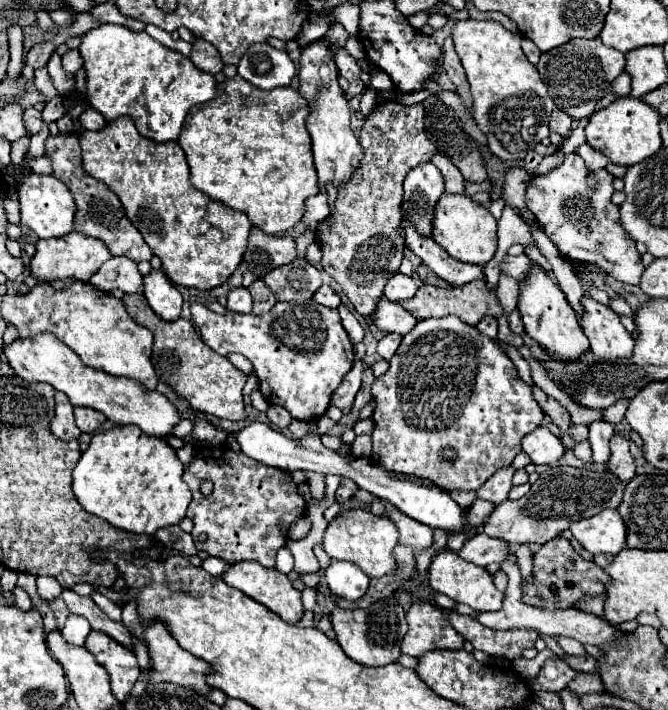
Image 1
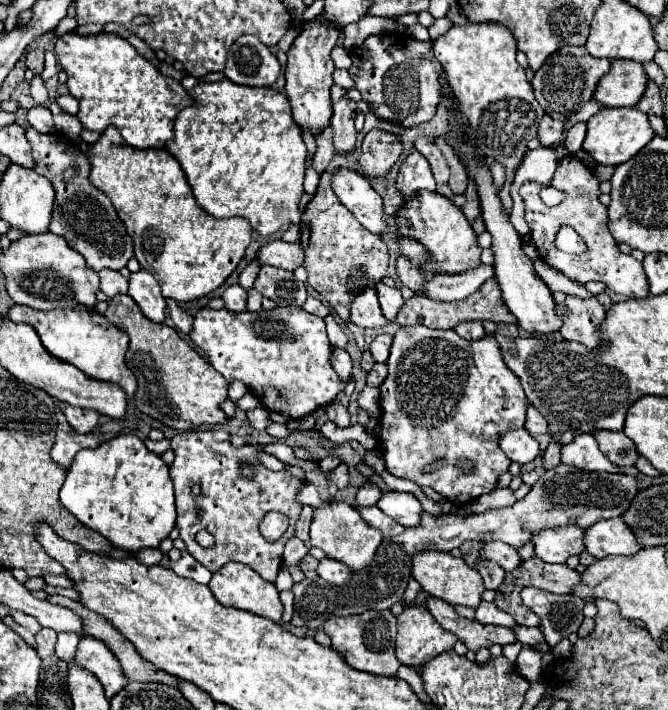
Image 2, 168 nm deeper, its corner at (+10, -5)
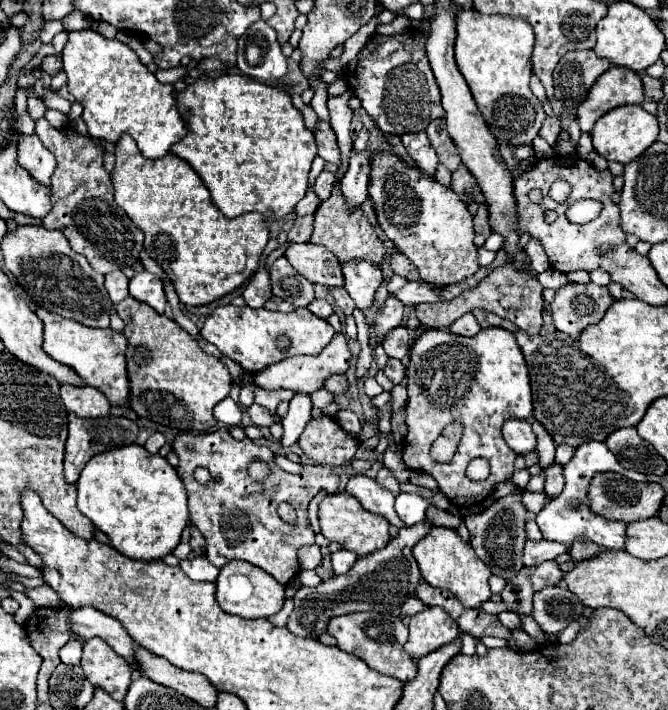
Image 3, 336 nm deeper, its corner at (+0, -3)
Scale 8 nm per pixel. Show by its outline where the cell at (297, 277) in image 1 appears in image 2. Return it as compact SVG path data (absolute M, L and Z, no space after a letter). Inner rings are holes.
M261 266L255 288L277 306L303 306L307 300L305 282L299 282L293 272L275 266Z

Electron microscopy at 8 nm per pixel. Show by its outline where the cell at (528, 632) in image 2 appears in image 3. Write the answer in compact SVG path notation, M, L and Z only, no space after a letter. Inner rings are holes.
M501 612L501 614L497 614L497 618L499 618L499 622L501 622L505 628L509 628L509 630L521 628L521 620L519 620L519 616L517 616L515 612Z

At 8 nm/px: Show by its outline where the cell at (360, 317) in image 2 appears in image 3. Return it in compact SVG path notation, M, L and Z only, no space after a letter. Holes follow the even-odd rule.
M349 260L341 264L345 276L345 290L355 300L357 308L365 310L371 306L375 290L383 282L381 270L365 260Z

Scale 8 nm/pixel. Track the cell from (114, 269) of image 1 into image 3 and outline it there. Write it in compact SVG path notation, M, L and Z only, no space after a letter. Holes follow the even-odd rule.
M123 272L105 274L105 288L107 288L109 298L111 298L113 304L119 304L121 300L125 300L129 296L127 284L129 284L129 278Z

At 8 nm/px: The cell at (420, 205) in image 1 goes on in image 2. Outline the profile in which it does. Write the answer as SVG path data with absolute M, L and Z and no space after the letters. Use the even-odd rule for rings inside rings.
M411 150L405 158L403 164L399 166L399 176L397 176L397 190L403 200L413 198L419 190L435 190L435 180L429 168L429 162L417 154L417 150Z

